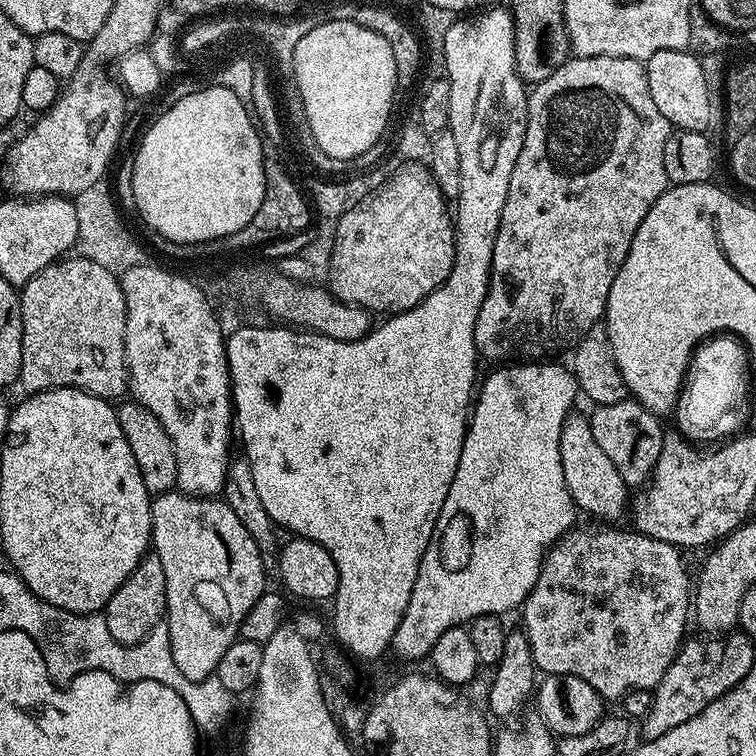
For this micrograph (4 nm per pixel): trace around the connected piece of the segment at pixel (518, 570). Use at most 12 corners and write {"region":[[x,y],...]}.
{"region":[[560,362],[483,380],[391,647],[519,609],[578,517]]}

